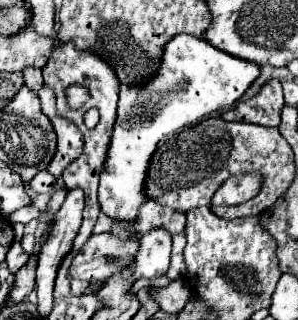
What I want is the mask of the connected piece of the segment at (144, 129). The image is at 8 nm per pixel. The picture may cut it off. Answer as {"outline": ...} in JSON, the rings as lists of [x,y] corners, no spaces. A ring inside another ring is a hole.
{"outline":[[[178,35],[168,41],[162,53],[162,65],[146,85],[120,85],[118,121],[114,123],[110,153],[106,153],[98,185],[100,211],[114,221],[110,233],[122,239],[136,233],[130,225],[136,223],[140,207],[148,201],[144,193],[146,167],[158,143],[190,123],[232,107],[256,77],[256,63],[226,55],[200,37]]]}

